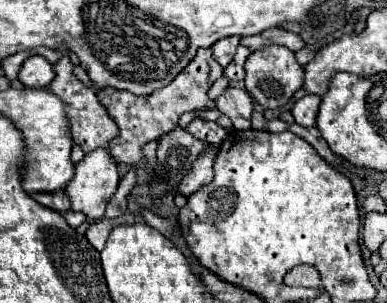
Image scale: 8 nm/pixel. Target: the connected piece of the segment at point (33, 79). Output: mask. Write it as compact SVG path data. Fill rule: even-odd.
M29 56L19 70L19 80L27 88L43 88L53 76L53 66L43 56Z

